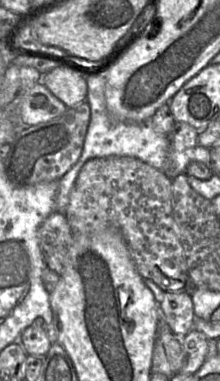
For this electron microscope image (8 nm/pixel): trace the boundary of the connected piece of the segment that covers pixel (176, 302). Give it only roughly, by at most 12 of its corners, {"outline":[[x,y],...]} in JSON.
{"outline":[[186,291],[167,292],[161,319],[181,339],[193,329],[195,314]]}

